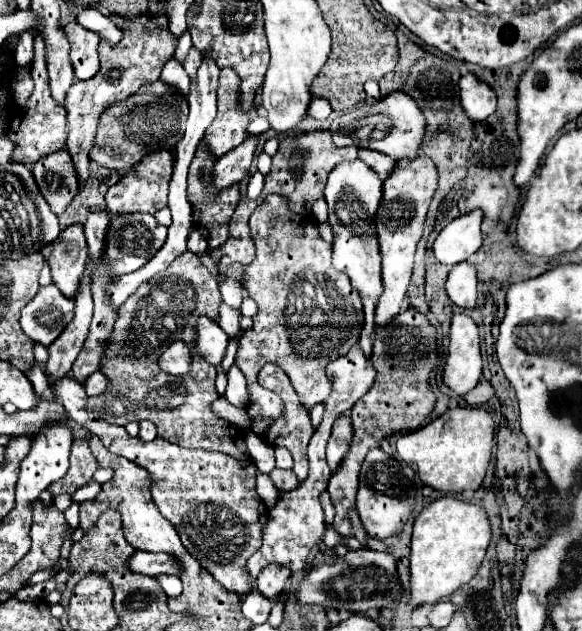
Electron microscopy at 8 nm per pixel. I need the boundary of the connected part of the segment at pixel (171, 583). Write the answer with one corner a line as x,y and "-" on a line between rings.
159,574
157,576
161,588
167,592
167,596
177,596
181,594
181,580
177,576
169,576
169,574

